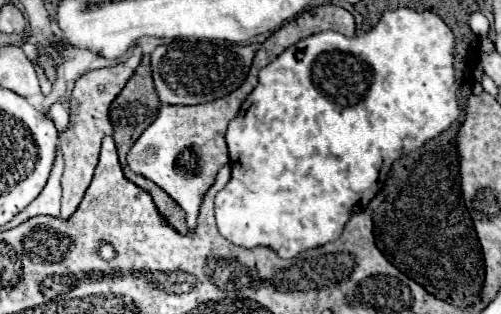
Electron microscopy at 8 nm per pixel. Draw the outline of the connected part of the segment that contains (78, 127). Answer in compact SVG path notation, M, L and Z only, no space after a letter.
M135 46L133 54L127 62L121 62L111 68L99 68L85 72L77 78L75 88L71 92L71 110L69 110L69 126L59 136L59 148L65 156L65 172L61 178L63 186L63 202L61 202L61 218L67 220L83 200L83 194L93 178L93 170L97 166L101 140L105 136L113 136L113 126L109 122L109 106L115 100L115 96L125 88L127 80L135 72L135 68L141 62L141 48Z

